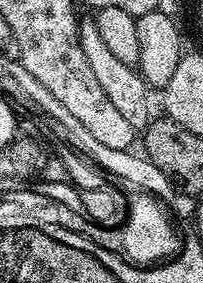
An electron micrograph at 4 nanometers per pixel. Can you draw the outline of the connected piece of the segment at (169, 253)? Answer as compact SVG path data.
M39 182L34 187L36 193L34 195L39 202L67 207L70 215L76 215L76 219L80 219L81 232L102 248L117 253L127 263L133 263L135 266L154 265L159 261L173 258L182 248L181 234L178 235L163 207L170 197L166 193L153 195L150 192L135 192L135 196L128 203L128 219L124 223L120 221L107 225L93 222L85 212L82 212L80 195L77 195L75 189L67 191L65 184L49 182Z

